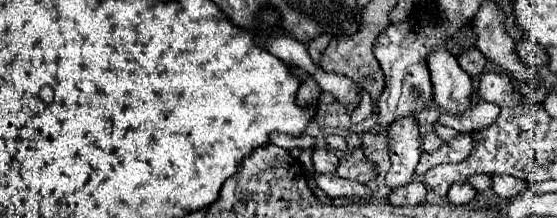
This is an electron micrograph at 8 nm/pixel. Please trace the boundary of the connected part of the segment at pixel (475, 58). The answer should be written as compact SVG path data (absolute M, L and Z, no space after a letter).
M471 47L471 49L465 51L463 55L459 55L459 65L461 65L471 77L481 75L483 69L485 69L485 63L487 63L487 59L485 59L483 53L481 53L479 49L475 49L475 47Z

